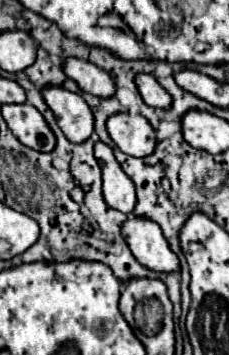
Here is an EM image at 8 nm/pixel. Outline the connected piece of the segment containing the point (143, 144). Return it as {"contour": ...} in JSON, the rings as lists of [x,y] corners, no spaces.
{"contour":[[[115,113],[107,119],[105,125],[109,137],[123,153],[133,157],[145,157],[153,153],[157,137],[145,117],[131,113]]]}

